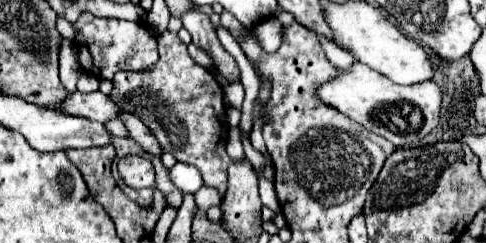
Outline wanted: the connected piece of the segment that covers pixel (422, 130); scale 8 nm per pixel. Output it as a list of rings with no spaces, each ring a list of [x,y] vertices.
[[[361,62],[353,64],[351,72],[341,70],[335,80],[319,88],[319,98],[327,102],[327,106],[339,108],[339,112],[351,116],[367,130],[387,138],[389,142],[401,148],[417,146],[419,140],[425,138],[439,124],[441,96],[443,92],[435,82],[399,86]]]

